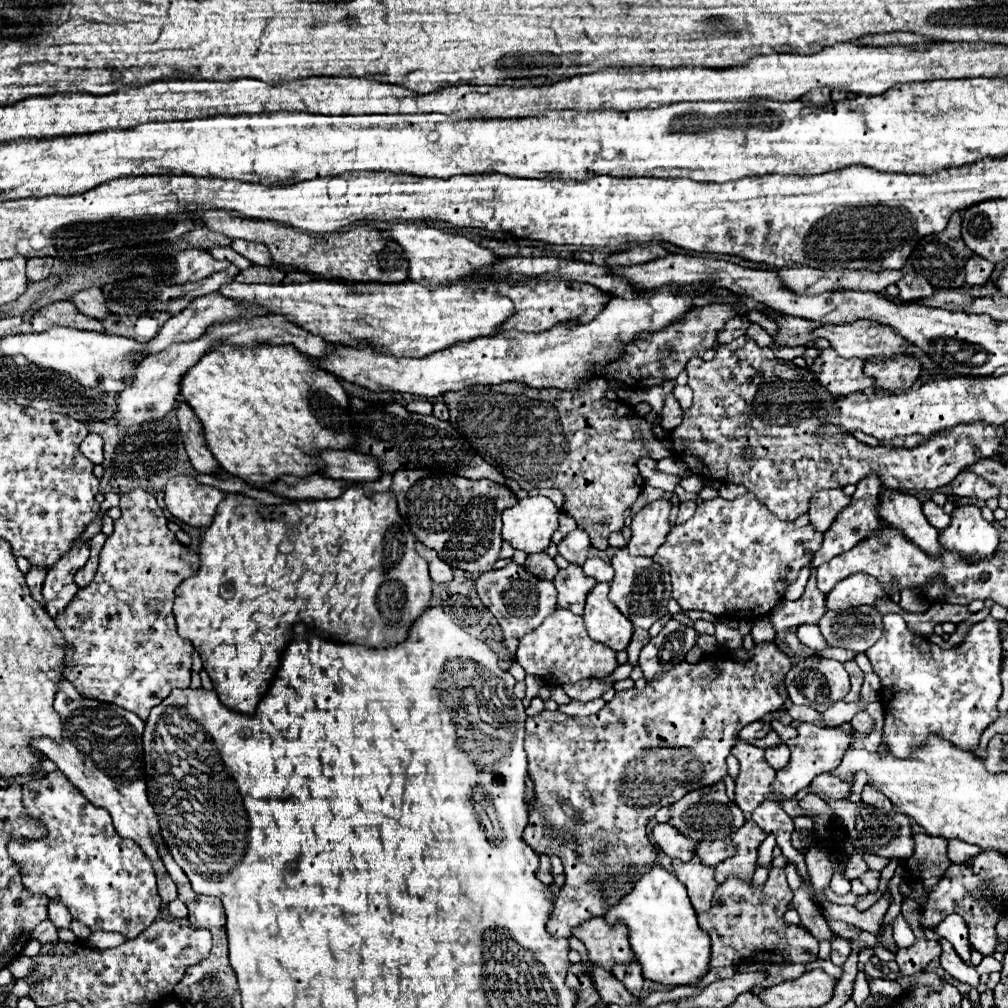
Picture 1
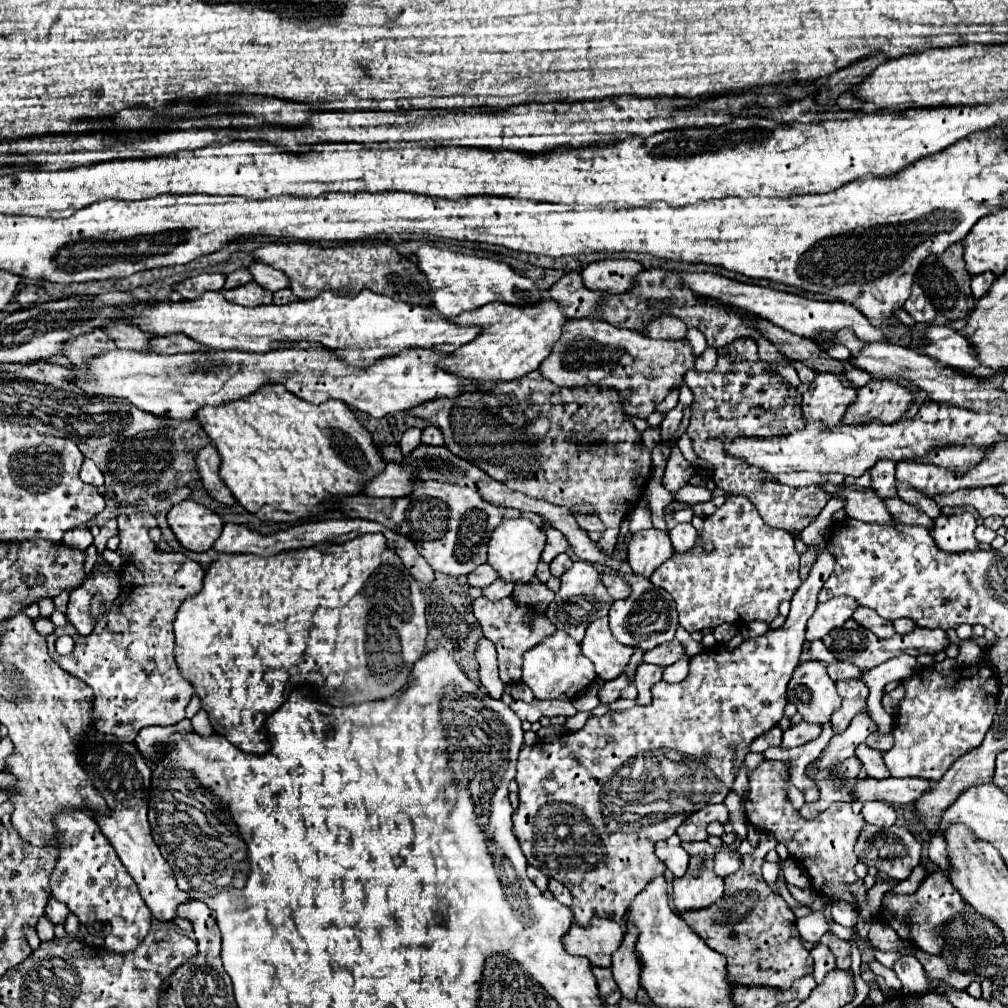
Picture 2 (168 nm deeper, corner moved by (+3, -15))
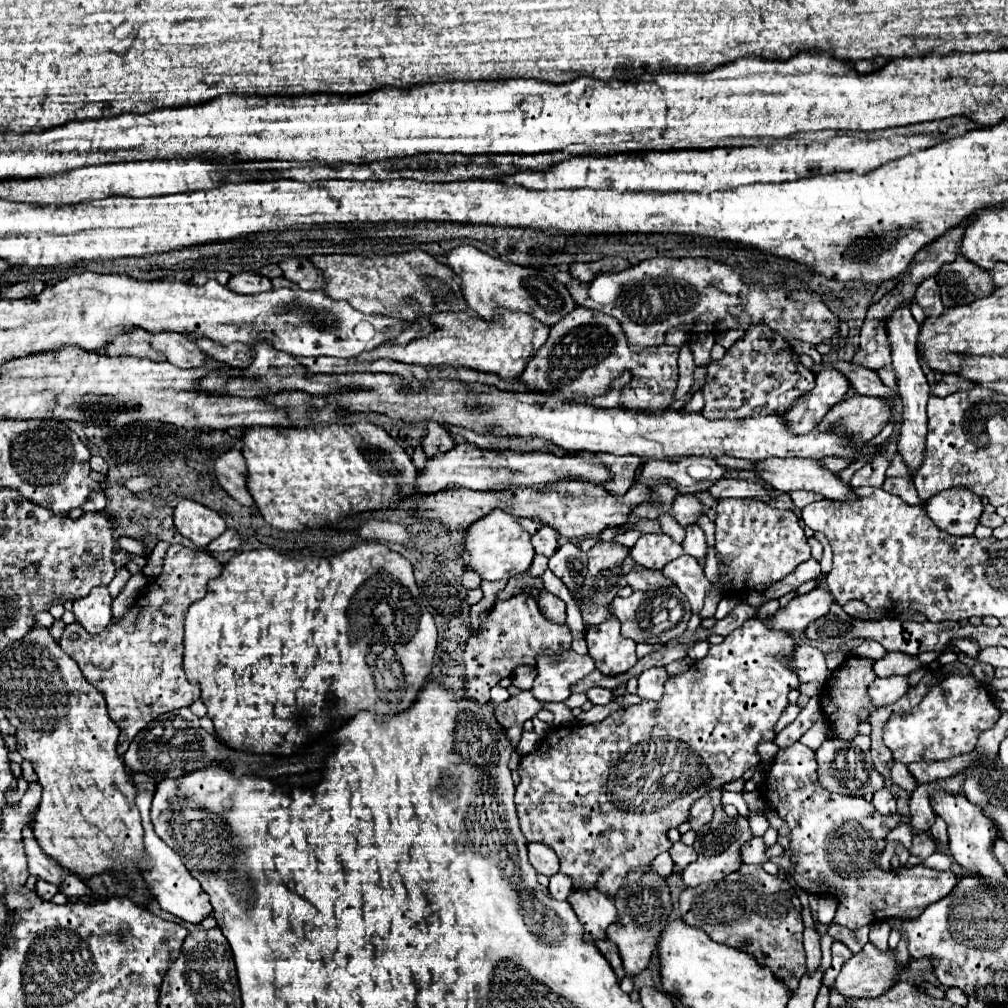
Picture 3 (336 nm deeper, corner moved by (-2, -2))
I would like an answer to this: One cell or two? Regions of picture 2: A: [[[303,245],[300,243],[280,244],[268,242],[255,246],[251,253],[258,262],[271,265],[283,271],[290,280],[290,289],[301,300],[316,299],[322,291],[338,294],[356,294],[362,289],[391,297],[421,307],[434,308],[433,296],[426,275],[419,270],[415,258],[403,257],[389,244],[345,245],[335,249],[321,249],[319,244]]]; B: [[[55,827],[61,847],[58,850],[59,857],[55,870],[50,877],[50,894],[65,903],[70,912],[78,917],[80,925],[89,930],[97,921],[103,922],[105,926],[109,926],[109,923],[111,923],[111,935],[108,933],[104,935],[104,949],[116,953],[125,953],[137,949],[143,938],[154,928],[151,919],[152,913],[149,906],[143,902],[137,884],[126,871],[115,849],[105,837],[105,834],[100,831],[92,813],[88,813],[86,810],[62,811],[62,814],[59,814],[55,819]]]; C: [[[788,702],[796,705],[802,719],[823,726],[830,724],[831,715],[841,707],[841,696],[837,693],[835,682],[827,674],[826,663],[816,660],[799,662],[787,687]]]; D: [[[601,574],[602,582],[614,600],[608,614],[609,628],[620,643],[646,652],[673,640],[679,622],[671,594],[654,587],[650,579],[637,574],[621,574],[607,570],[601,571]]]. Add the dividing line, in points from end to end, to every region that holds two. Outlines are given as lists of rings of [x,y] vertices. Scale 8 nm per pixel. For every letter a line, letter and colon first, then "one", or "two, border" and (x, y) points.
A: one
B: one
C: one
D: two, border (622, 574), (622, 578), (630, 586), (631, 593), (626, 598), (614, 600)

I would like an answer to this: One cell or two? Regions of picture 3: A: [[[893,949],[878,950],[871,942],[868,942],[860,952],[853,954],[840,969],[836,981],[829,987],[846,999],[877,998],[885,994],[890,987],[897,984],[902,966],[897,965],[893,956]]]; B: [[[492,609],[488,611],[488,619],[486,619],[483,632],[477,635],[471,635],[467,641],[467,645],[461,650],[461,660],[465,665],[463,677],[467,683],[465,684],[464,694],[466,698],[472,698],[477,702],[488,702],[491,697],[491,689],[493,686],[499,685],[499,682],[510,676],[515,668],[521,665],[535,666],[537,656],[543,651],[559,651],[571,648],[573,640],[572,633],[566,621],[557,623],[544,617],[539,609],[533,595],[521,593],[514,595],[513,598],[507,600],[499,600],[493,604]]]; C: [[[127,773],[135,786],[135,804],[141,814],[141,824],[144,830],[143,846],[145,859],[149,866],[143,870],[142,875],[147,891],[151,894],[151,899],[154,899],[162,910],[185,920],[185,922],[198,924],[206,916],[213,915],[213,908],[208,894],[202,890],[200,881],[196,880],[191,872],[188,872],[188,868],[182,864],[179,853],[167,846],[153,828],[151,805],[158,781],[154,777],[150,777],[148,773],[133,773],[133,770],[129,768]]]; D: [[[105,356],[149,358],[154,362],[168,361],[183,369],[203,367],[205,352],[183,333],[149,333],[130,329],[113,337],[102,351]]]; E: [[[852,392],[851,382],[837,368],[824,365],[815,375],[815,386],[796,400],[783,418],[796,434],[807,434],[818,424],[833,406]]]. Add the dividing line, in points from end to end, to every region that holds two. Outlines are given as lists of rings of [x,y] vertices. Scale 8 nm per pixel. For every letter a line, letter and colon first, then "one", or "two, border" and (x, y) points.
A: one
B: one
C: one
D: two, border (151, 333), (149, 344), (159, 351), (165, 360)
E: one

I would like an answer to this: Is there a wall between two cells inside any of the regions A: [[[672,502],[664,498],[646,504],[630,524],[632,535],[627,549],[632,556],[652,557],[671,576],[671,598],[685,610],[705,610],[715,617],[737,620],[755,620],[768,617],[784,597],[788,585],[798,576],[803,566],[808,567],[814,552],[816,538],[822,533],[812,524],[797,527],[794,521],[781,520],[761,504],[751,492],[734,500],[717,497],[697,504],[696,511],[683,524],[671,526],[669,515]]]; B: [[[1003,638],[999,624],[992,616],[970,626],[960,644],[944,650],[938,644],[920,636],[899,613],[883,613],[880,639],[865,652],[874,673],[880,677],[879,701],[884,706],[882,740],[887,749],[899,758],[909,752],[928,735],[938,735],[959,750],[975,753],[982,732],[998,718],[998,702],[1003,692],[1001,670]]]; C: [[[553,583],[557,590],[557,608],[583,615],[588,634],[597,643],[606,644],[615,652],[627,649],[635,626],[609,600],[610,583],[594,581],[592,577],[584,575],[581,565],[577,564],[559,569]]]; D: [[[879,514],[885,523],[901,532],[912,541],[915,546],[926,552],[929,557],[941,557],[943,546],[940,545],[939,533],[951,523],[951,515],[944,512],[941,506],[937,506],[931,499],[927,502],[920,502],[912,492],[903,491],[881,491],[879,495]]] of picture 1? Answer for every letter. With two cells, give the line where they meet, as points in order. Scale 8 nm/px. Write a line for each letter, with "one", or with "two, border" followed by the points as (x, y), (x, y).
A: two, border (671, 526), (665, 535), (664, 541), (655, 550), (653, 556)
B: one
C: two, border (597, 582), (585, 596), (583, 614)
D: two, border (923, 504), (923, 515), (938, 533)

